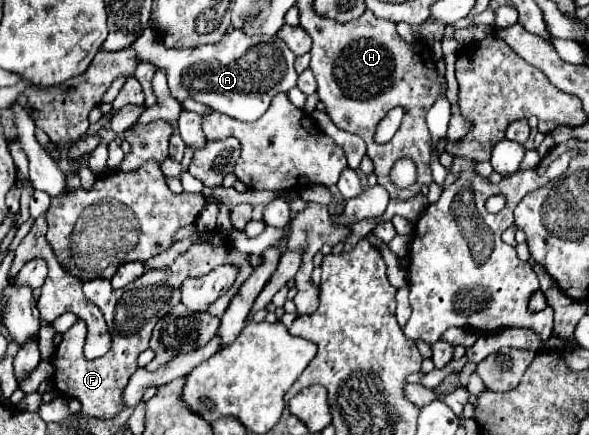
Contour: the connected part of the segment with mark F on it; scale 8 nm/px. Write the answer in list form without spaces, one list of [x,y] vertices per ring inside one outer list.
[[[198,240],[188,248],[188,252],[180,254],[174,260],[172,266],[148,270],[140,278],[136,278],[132,284],[128,284],[128,286],[124,286],[120,290],[112,290],[110,280],[88,280],[88,282],[84,282],[86,298],[92,300],[104,312],[106,324],[110,326],[112,348],[108,350],[106,356],[102,356],[98,360],[86,360],[86,356],[84,356],[86,326],[84,326],[82,320],[78,320],[64,334],[62,344],[56,346],[56,354],[52,358],[52,364],[56,368],[54,382],[52,382],[54,388],[60,394],[66,394],[70,398],[78,398],[82,402],[82,414],[84,416],[96,416],[96,418],[112,418],[112,416],[116,416],[122,410],[122,406],[120,406],[122,390],[124,390],[128,378],[138,368],[136,358],[140,356],[140,352],[144,352],[148,348],[152,328],[174,306],[180,304],[182,282],[186,278],[192,278],[192,276],[204,276],[204,274],[208,274],[212,268],[216,268],[220,264],[236,264],[236,266],[240,266],[240,274],[238,274],[232,290],[226,296],[218,298],[208,310],[212,316],[220,318],[224,314],[224,310],[228,308],[230,300],[234,298],[234,294],[240,290],[240,286],[254,272],[254,266],[250,264],[250,254],[244,254],[244,252],[236,250],[228,242],[216,246],[210,240]]]

